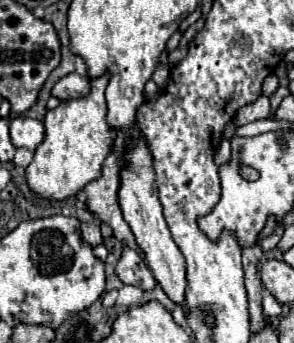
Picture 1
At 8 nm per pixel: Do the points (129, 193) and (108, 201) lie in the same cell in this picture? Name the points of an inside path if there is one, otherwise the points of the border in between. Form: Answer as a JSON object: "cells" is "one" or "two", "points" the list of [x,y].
{"cells":"two","points":[[125,150],[123,154],[124,166],[120,173],[121,183],[120,191],[118,191],[118,201],[122,208],[124,221],[130,226],[139,250]]}

